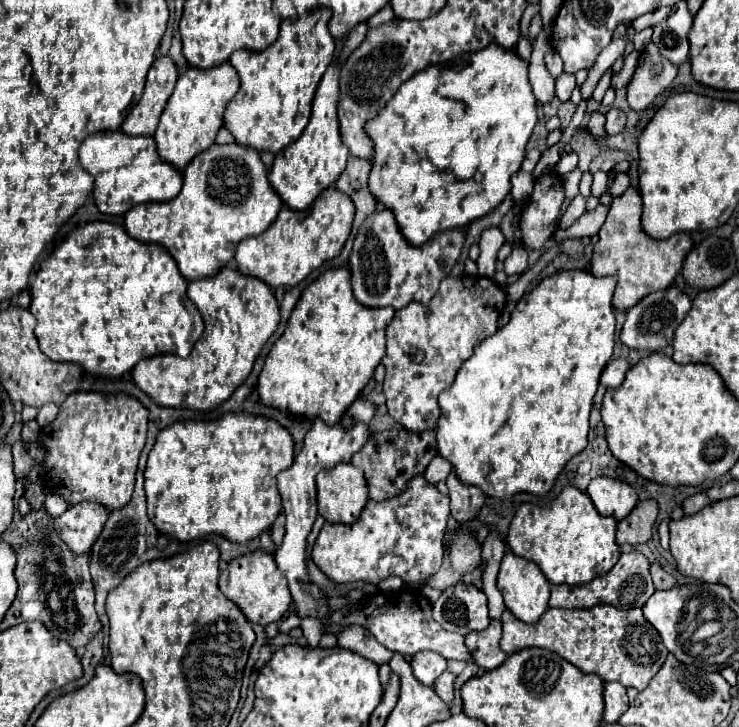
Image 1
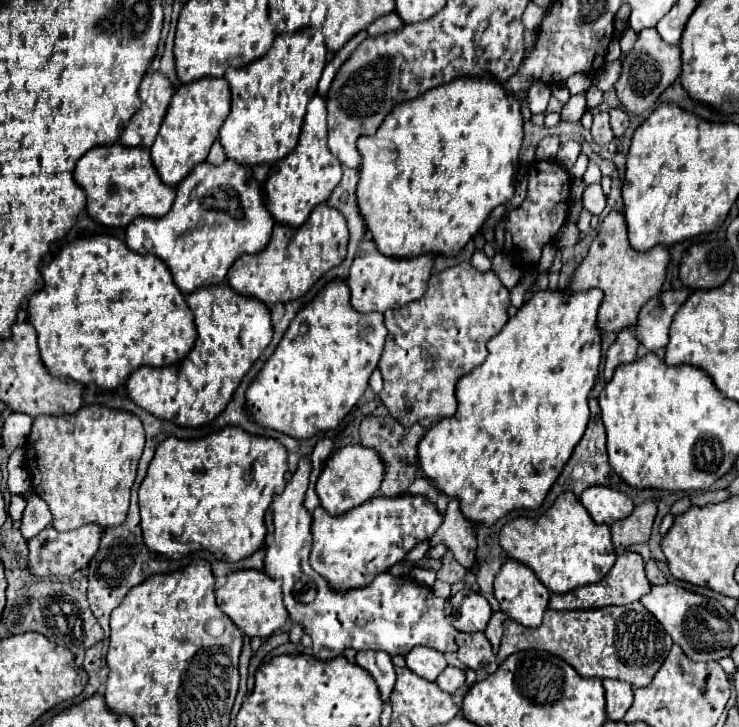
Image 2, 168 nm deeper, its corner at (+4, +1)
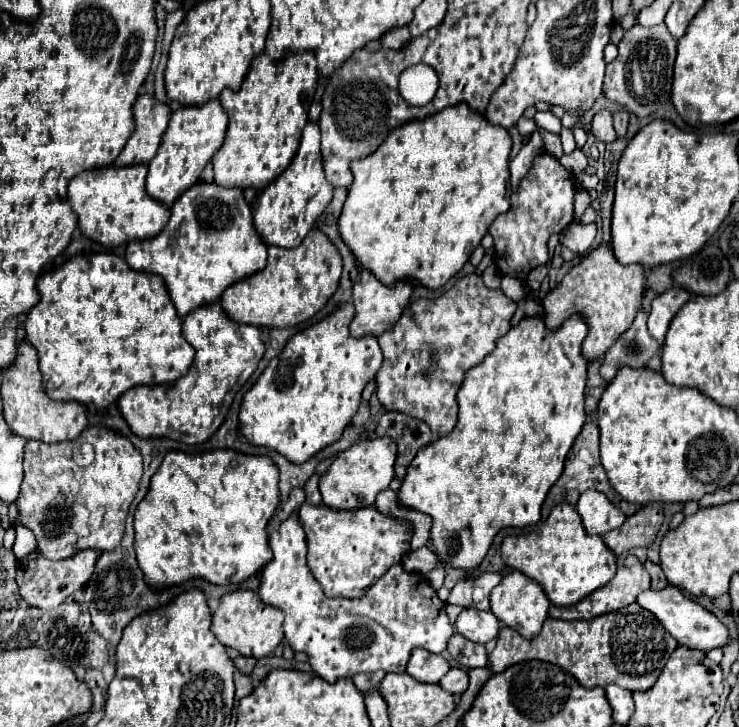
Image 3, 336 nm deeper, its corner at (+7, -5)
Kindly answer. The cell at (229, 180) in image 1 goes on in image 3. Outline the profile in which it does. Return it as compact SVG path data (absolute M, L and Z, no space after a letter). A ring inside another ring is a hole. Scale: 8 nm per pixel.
M195 184L171 206L171 218L161 234L127 244L127 264L139 272L153 272L165 280L167 292L183 318L201 304L217 302L225 288L241 282L267 264L267 246L259 238L249 204L241 188Z

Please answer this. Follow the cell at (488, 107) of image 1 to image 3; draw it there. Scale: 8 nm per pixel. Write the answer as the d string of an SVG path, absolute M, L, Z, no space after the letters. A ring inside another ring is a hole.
M465 104L395 128L373 156L353 160L351 164L353 184L337 222L343 242L361 268L371 272L379 282L393 286L403 280L439 290L465 266L491 222L511 208L509 152L511 136L507 130L489 124L483 114L465 108Z

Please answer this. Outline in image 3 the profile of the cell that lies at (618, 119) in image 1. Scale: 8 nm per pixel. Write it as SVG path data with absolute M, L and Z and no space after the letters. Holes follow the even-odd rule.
M619 110L613 114L613 122L615 122L615 130L617 136L623 138L627 134L627 126L629 126L629 112L627 110Z

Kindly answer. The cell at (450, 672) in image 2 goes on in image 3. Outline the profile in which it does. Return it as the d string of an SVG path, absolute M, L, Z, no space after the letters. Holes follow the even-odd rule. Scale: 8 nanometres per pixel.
M451 668L439 682L439 686L451 694L463 694L469 686L469 674L463 668Z

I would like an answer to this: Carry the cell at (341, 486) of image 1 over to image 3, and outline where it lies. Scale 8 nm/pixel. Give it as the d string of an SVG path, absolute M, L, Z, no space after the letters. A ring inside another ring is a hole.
M377 436L377 438L355 442L353 446L343 450L329 466L329 470L319 478L323 504L339 510L373 506L377 494L387 490L395 476L395 460L397 460L397 444L393 444L393 440L389 438Z

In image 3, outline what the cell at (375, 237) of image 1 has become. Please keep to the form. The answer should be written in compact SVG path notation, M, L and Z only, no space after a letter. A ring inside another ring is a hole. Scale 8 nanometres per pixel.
M361 270L359 280L353 286L353 304L355 304L355 318L351 322L351 336L361 338L361 336L381 336L383 332L391 330L395 326L395 322L399 320L401 312L405 310L405 306L409 304L411 298L411 290L413 286L409 282L397 282L393 288L381 284L371 272Z

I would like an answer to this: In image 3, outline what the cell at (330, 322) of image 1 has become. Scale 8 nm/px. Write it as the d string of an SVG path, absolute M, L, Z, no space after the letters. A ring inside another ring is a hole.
M347 302L319 324L297 332L283 352L269 362L253 388L245 392L239 428L251 444L277 450L289 462L303 464L341 438L361 404L363 388L375 380L383 362L375 336L357 340L349 334L353 316L355 308Z

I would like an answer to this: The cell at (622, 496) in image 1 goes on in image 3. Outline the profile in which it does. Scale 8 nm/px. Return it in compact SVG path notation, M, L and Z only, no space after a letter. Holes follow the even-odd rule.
M585 490L581 494L577 502L577 512L583 520L583 528L587 534L603 536L625 522L625 514L597 490Z

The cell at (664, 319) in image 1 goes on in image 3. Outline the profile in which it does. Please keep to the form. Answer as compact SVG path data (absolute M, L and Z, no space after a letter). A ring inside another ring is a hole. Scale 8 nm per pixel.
M669 288L665 290L663 294L659 294L655 300L653 300L653 306L651 306L651 314L649 314L649 332L655 340L663 342L665 340L665 334L667 334L667 328L669 328L669 322L673 320L673 316L681 310L681 306L691 298L691 294L685 290L685 288Z

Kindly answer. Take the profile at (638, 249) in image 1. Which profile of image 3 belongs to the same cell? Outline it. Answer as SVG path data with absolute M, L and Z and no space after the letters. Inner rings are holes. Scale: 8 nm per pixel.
M599 246L597 250L589 252L579 262L579 266L573 266L559 282L559 286L543 298L545 326L549 330L561 328L561 324L569 316L579 314L589 326L589 334L583 342L583 356L589 362L599 360L605 356L611 344L621 336L621 332L625 332L631 326L637 310L641 308L643 286L645 286L645 276L641 264L623 266L613 258L611 246Z

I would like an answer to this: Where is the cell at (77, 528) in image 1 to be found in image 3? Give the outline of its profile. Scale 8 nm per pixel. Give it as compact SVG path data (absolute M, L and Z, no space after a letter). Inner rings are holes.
M83 550L79 554L75 554L69 560L61 560L61 562L53 562L53 560L45 560L39 552L29 554L27 558L19 560L17 566L17 584L19 584L19 592L23 596L23 600L39 610L55 610L57 606L61 606L73 592L85 588L85 584L89 582L89 578L93 576L93 568L95 562L99 558L97 550Z

